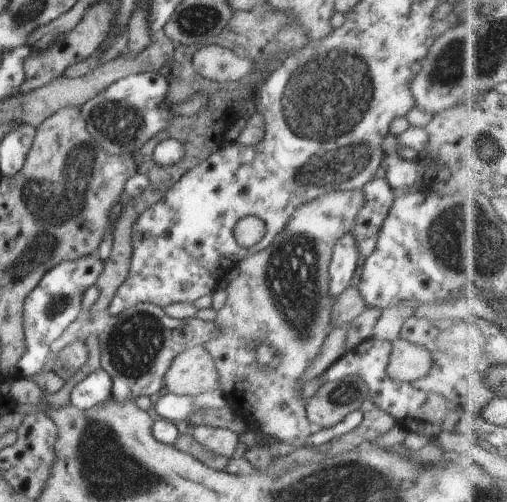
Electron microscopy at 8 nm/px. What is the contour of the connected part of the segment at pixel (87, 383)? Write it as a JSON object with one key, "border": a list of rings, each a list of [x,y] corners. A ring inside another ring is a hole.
{"border":[[[102,369],[87,375],[71,391],[70,405],[79,410],[101,407],[112,397],[113,381],[111,375]]]}

